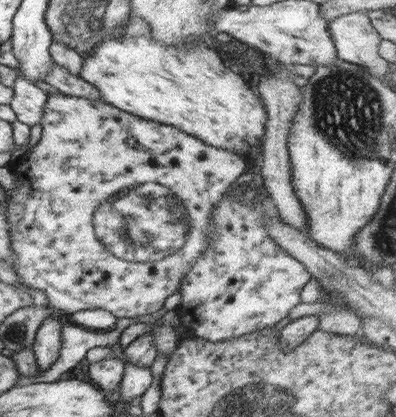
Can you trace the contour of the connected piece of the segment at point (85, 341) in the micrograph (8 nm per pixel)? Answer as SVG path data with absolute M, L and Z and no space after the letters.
M57 316L63 320L62 329L62 347L59 358L44 372L39 373L36 377L19 376L24 382L28 383L52 383L60 380L60 375L67 373L74 368L82 359L87 351L93 347L104 347L119 343L121 333L117 330L107 332L78 326L69 322L66 317Z

